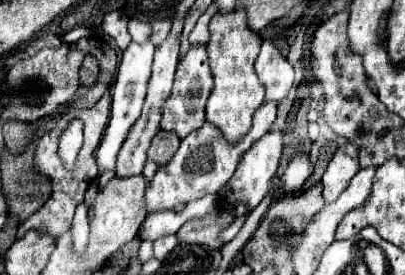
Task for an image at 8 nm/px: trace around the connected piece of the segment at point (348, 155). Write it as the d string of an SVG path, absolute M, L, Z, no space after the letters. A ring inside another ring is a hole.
M347 142L337 148L321 178L325 202L335 202L357 172L359 172L359 148Z

